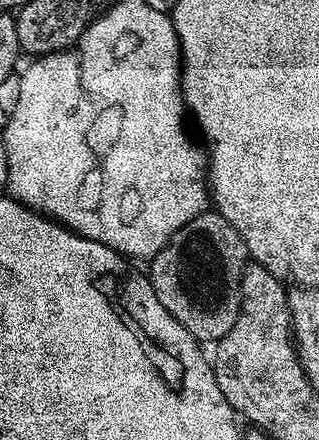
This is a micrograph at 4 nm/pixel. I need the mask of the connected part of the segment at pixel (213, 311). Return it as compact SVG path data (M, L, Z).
M207 210L199 214L187 226L183 226L169 239L159 250L156 256L152 257L150 268L147 268L147 275L155 290L155 298L163 302L167 314L171 314L197 339L198 342L216 342L224 338L235 326L241 309L241 279L247 267L249 251L235 226L227 222L216 210Z

